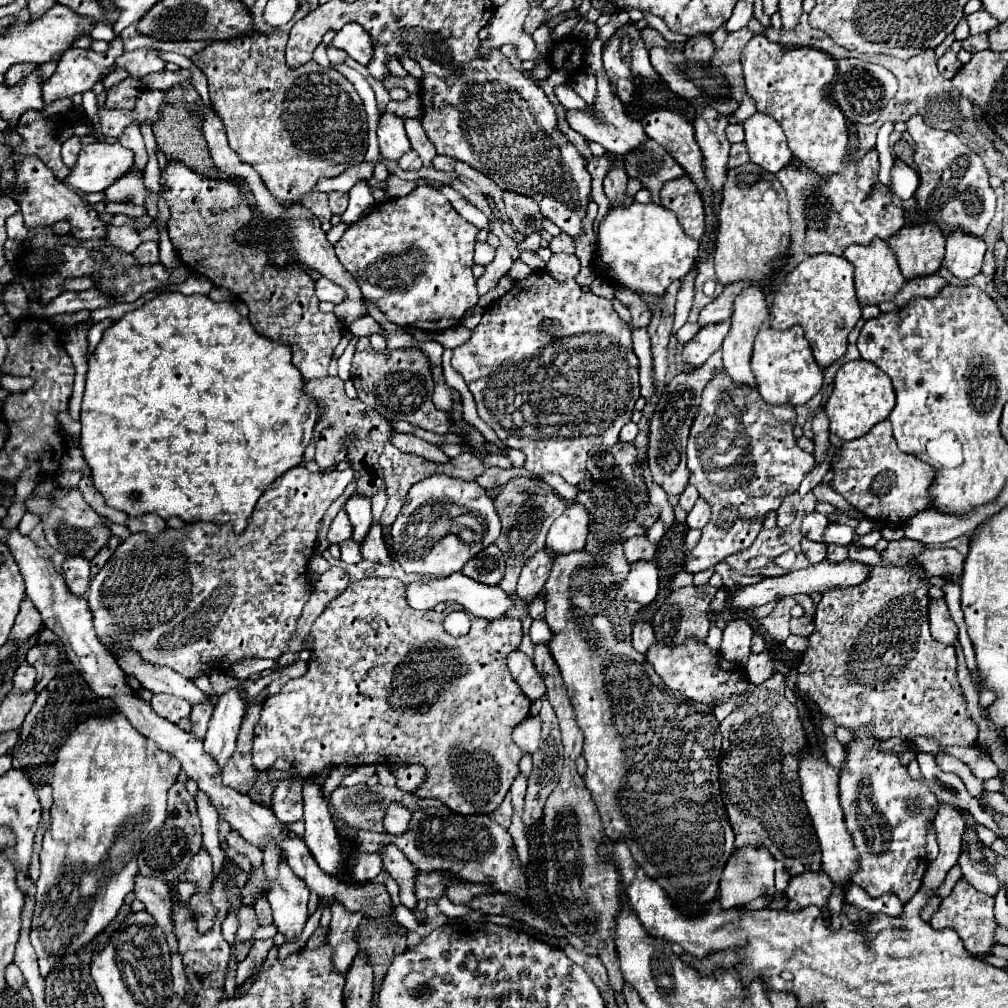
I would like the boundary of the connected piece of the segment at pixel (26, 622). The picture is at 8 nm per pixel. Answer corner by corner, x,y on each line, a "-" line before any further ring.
24,599
10,637
16,639
18,645
22,645
22,643
28,641
28,637
30,637
32,633
36,633
40,627
42,627
42,619
40,619
38,609
32,605
30,599

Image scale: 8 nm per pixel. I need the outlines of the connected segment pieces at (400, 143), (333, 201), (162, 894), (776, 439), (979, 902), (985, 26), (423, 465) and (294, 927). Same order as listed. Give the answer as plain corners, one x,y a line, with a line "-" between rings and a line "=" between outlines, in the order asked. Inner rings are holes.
388,111
382,113
378,123
378,143
386,161
400,159
410,149
408,135
404,131
404,119
=
332,191
330,193
330,209
332,213
338,213
342,215
348,207
348,193
338,193
338,191
=
136,875
134,877
134,895
138,901
142,901
146,905
146,911
156,919
156,923
164,931
174,931
172,923
170,923
170,915
172,915
170,887
164,881
=
724,371
716,373
702,393
698,417
688,439
690,483
700,491
712,507
710,523
702,529
702,537
692,553
684,559
686,573
700,573
714,567
732,553
748,549
762,529
764,517
778,509
782,499
796,491
802,477
814,467
814,455
800,451
792,433
796,411
792,405
768,407
756,389
734,387
-
718,443
726,451
718,453
-
714,471
726,471
714,479
-
712,473
712,479
708,479
=
960,879
952,893
948,897
942,899
938,911
932,915
932,921
930,921
932,929
954,929
958,931
958,935
962,937
964,941
964,947
970,955
992,955
992,949
996,945
996,939
994,939
994,933
996,933
996,919
994,919
994,899
976,891
966,879
=
984,9
978,11
978,13
972,13
968,15
968,23
970,23
970,33
976,35
976,33
984,33
984,31
990,31
998,25
998,21
994,17
990,17
=
386,443
386,445
384,445
384,451
382,451
382,455
380,455
380,467
382,467
382,471
384,471
384,480
388,493
388,502
383,511
383,526
391,526
394,523
404,505
406,495
408,495
408,489
410,489
414,483
418,483
418,481
422,481
422,479
426,479
426,477
430,477
430,475
434,475
434,473
444,473
444,475
458,477
458,479
464,479
464,481
474,481
474,479
484,471
484,469
470,469
468,463
464,463
464,467
462,467
462,465
458,465
460,461
462,461
462,459
452,459
452,461
446,463
446,465
436,465
436,463
424,459
424,457
416,457
416,455
412,455
412,453
400,451
400,449
394,447
392,443
=
280,859
278,865
278,877
270,883
270,889
266,893
268,903
272,907
274,923
278,925
278,931
286,935
288,941
294,941
308,919
308,897
310,891
306,883
292,873
286,859

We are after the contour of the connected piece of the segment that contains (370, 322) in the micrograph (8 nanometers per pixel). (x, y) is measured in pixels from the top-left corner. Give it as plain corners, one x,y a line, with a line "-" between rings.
370,315
356,319
356,321
348,327
348,331
350,331
352,335
356,335
356,337
364,337
364,335
370,337
372,333
380,333
380,335
384,335
384,329
382,329

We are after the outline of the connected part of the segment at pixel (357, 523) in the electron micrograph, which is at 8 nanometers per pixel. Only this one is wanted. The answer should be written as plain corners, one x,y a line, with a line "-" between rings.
354,493
352,497
346,499
344,511
348,513
348,517
350,517
352,525
354,525
354,537
352,539
356,539
356,543
360,543
366,537
366,533
368,533
368,529
372,525
370,497
360,495
360,493

